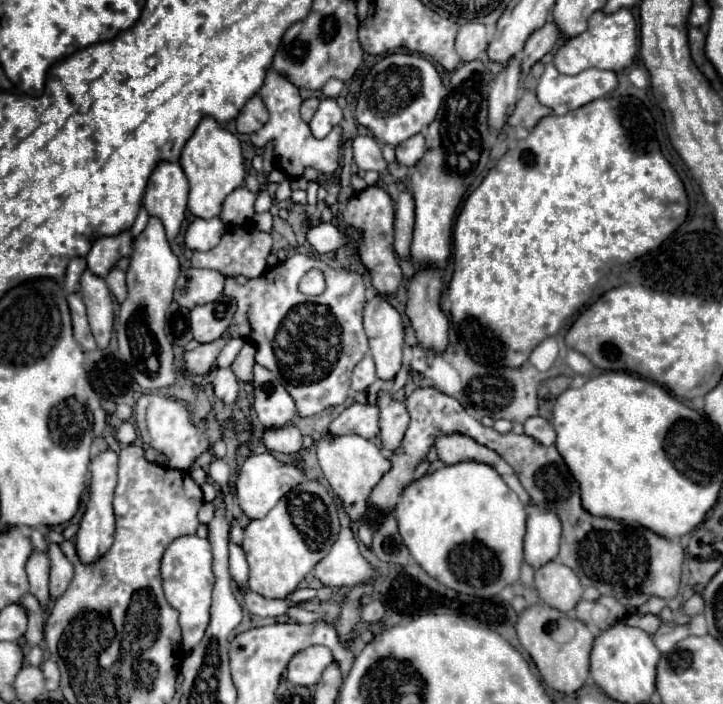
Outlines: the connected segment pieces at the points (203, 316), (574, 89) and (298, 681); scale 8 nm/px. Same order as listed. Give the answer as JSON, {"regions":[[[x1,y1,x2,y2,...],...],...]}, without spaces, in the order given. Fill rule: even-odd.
{"regions":[[[225,295,219,297,215,303,195,307,191,311,193,339,199,343,211,343,219,339,229,329,235,307,235,301]],[[549,63,539,77,537,99,541,105,551,107,555,115,565,115,567,111,609,95,615,87,617,77,613,71,585,69,577,75,563,75]],[[311,645,311,647,295,653,295,657,289,661,289,667,287,667,283,679,293,685,311,687,311,685,319,683,325,667,331,661,333,661,333,655,327,647]]]}

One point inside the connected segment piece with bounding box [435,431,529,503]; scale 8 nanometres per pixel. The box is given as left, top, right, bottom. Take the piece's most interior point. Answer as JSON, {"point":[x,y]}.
{"point":[451,447]}

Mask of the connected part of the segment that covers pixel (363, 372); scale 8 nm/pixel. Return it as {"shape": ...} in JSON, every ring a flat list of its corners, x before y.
{"shape":[[365,355,359,361,359,365,355,365,355,369,353,369,351,389,353,391,365,391,375,379,377,379,377,373,375,373,375,365,373,365,373,357]]}

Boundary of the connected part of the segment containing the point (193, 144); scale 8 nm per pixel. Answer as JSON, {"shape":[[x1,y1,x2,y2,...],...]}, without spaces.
{"shape":[[213,117,201,119,193,137,185,143,179,163,189,179,189,211,195,217,217,217,223,199,245,181,245,159,241,153,241,141,235,133,221,127]]}

